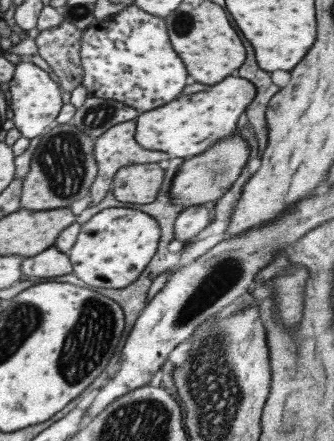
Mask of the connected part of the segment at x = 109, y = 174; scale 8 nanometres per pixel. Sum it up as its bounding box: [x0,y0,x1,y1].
[89,120,169,206]

